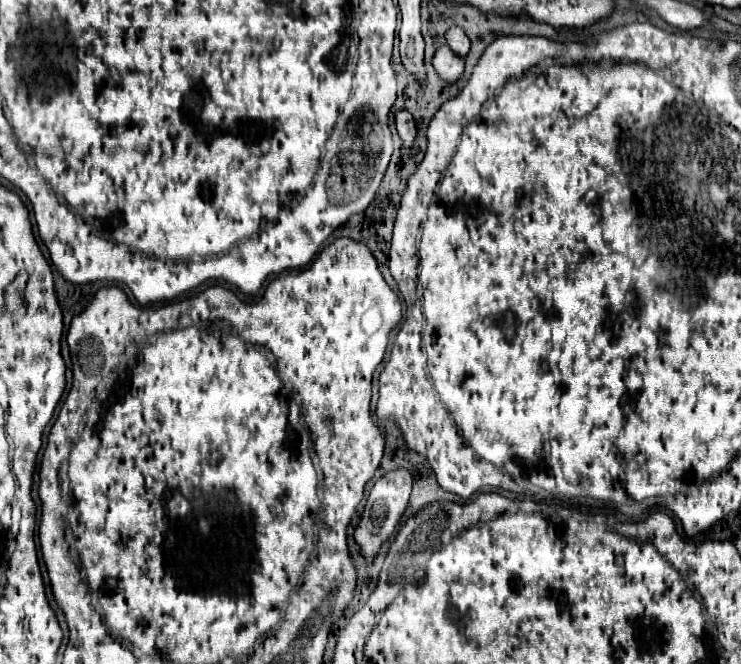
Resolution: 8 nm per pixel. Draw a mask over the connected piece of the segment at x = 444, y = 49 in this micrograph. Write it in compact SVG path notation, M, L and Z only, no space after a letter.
M440 46L436 50L436 54L432 56L432 66L436 70L436 74L446 80L446 82L456 82L462 72L464 72L464 62L460 56L456 56L454 52L450 52L448 46Z

